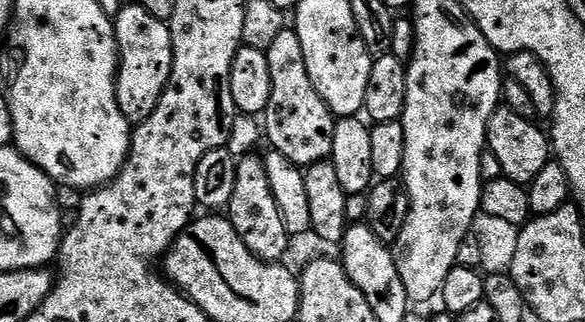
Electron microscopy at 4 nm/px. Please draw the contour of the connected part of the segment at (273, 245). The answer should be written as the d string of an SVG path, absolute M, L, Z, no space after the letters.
M249 152L238 158L236 192L228 207L228 217L251 253L265 262L281 263L289 252L291 235L286 233L272 184L268 184L265 161L261 157L257 158L256 154Z

